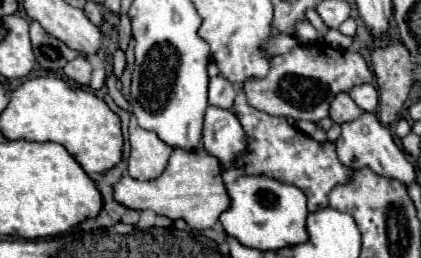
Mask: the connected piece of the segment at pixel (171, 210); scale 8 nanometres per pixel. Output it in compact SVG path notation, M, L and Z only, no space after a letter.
M202 145L196 149L176 147L166 171L150 181L138 181L124 175L114 187L114 199L130 209L152 209L168 219L184 219L192 229L210 229L216 225L218 217L228 211L230 195L222 181L222 163L218 157L210 155Z

